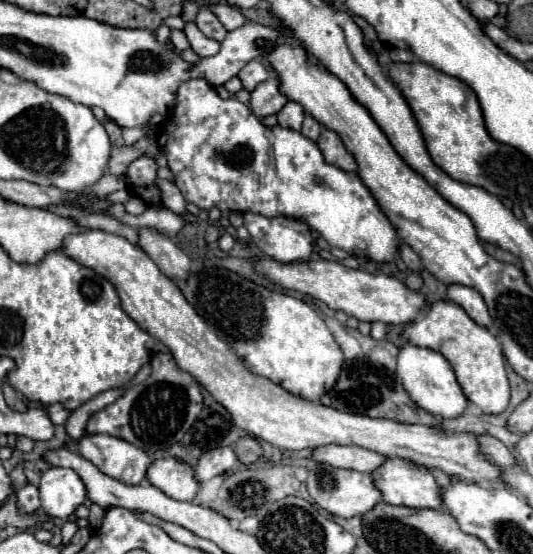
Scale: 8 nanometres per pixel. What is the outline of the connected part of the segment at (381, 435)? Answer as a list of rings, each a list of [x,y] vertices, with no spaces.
[[[91,229],[87,233],[69,235],[63,241],[63,253],[107,277],[121,297],[123,311],[143,331],[167,345],[177,365],[185,373],[193,375],[197,383],[207,389],[209,395],[229,411],[229,415],[233,415],[233,423],[237,423],[237,427],[255,439],[291,451],[317,449],[331,443],[359,445],[385,457],[403,457],[429,469],[441,469],[443,473],[455,475],[463,481],[479,483],[481,479],[499,477],[497,467],[479,455],[479,445],[473,433],[453,433],[425,425],[405,425],[391,419],[371,419],[367,415],[337,411],[317,401],[295,397],[267,377],[251,373],[243,359],[223,339],[217,337],[217,333],[209,327],[209,323],[205,323],[205,319],[197,315],[197,311],[193,311],[177,283],[165,277],[149,259],[149,255],[131,245],[127,239]]]

